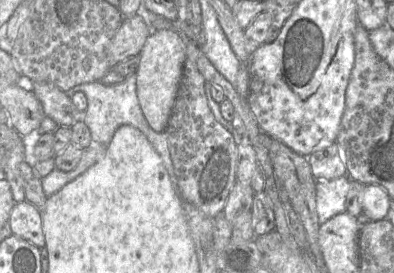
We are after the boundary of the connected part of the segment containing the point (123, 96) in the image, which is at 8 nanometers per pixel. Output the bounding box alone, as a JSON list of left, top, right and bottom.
[68,73,178,195]

